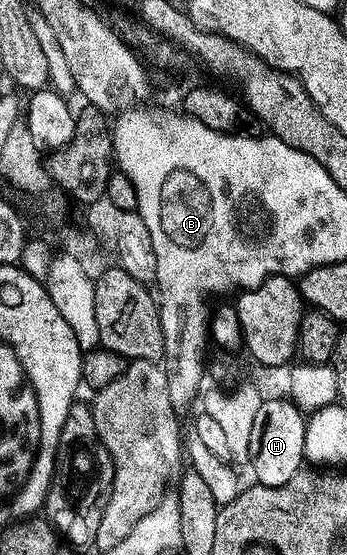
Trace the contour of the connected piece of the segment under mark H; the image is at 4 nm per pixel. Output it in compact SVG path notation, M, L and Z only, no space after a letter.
M283 399L283 401L263 400L260 411L256 415L256 424L252 426L252 451L250 452L249 468L254 469L257 484L264 487L284 487L284 483L292 483L296 475L307 464L305 455L305 435L308 417L303 413L293 401Z

